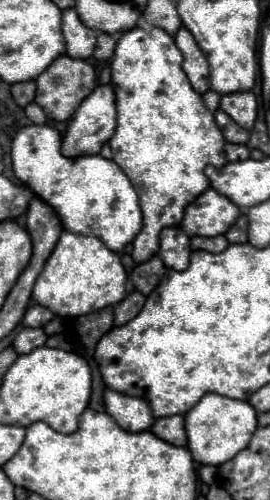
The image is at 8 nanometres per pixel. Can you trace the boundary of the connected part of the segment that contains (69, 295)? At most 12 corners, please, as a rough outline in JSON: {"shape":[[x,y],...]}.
{"shape":[[62,231],[32,297],[78,317],[120,303],[128,275],[96,237]]}

